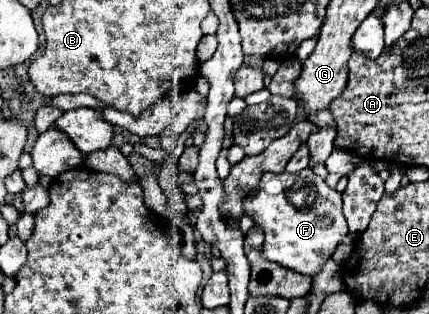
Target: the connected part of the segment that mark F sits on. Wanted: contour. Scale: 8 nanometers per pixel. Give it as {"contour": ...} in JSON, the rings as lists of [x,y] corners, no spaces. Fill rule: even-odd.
{"contour":[[[309,167],[299,171],[299,175],[265,173],[261,179],[261,189],[253,197],[247,197],[245,213],[253,217],[255,225],[259,225],[265,231],[263,255],[269,261],[275,261],[287,269],[293,269],[309,277],[315,277],[323,269],[323,265],[333,257],[337,245],[349,233],[345,217],[341,213],[341,193],[327,187],[327,183],[321,177],[317,177]],[[297,181],[305,181],[313,185],[313,189],[317,191],[313,207],[297,209],[289,201],[291,185],[295,185]]]}

